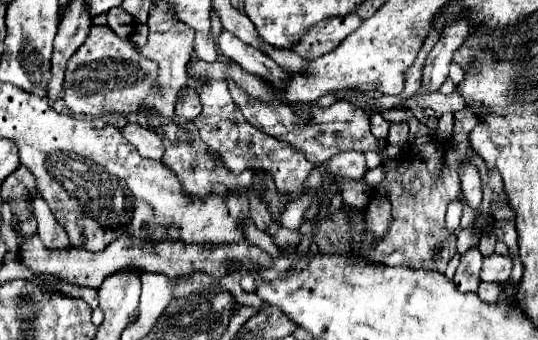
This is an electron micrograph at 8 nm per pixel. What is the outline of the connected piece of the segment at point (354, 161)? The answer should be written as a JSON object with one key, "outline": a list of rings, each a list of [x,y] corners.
{"outline":[[[358,151],[341,152],[340,155],[334,155],[328,161],[328,171],[330,179],[334,179],[338,173],[350,179],[360,179],[367,170],[364,153]]]}

